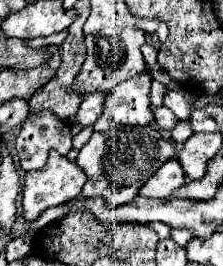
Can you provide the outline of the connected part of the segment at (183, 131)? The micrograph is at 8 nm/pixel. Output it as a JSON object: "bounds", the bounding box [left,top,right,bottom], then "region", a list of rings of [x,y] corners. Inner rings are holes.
{"bounds":[172,120,192,143],"region":[[[181,120],[172,130],[172,139],[176,143],[184,143],[192,134],[189,120]]]}

